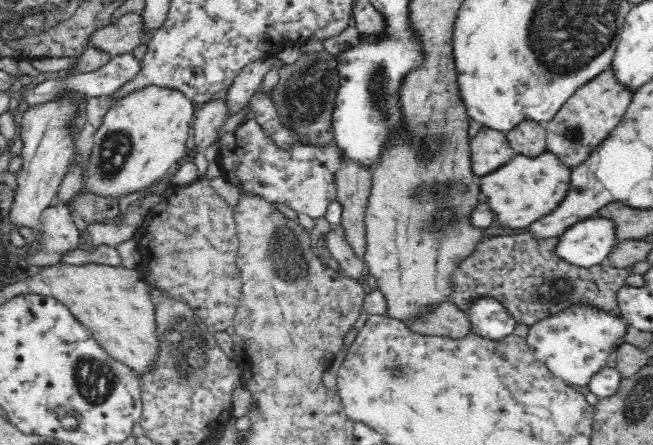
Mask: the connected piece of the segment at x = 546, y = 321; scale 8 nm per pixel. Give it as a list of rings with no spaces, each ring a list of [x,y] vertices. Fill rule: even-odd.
[[[574,302],[531,324],[525,339],[534,356],[554,377],[568,385],[588,387],[595,375],[607,368],[610,356],[618,350],[622,338],[630,331],[629,322],[620,314],[594,303]]]

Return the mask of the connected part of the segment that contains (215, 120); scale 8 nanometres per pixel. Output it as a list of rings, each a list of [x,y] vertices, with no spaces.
[[[223,99],[208,101],[202,104],[202,108],[196,109],[194,126],[192,126],[192,132],[194,132],[192,142],[196,151],[202,151],[215,142],[226,118],[228,116],[225,116]]]

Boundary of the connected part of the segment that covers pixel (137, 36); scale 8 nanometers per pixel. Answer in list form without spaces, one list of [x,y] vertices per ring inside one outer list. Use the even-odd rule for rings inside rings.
[[[128,13],[119,17],[116,24],[110,24],[88,38],[87,46],[110,52],[113,56],[131,53],[139,45],[147,44],[142,33],[142,18],[139,13]]]

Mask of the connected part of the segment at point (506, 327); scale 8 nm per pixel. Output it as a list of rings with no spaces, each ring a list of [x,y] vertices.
[[[478,295],[465,306],[471,330],[482,337],[499,339],[514,331],[518,323],[496,295]]]

